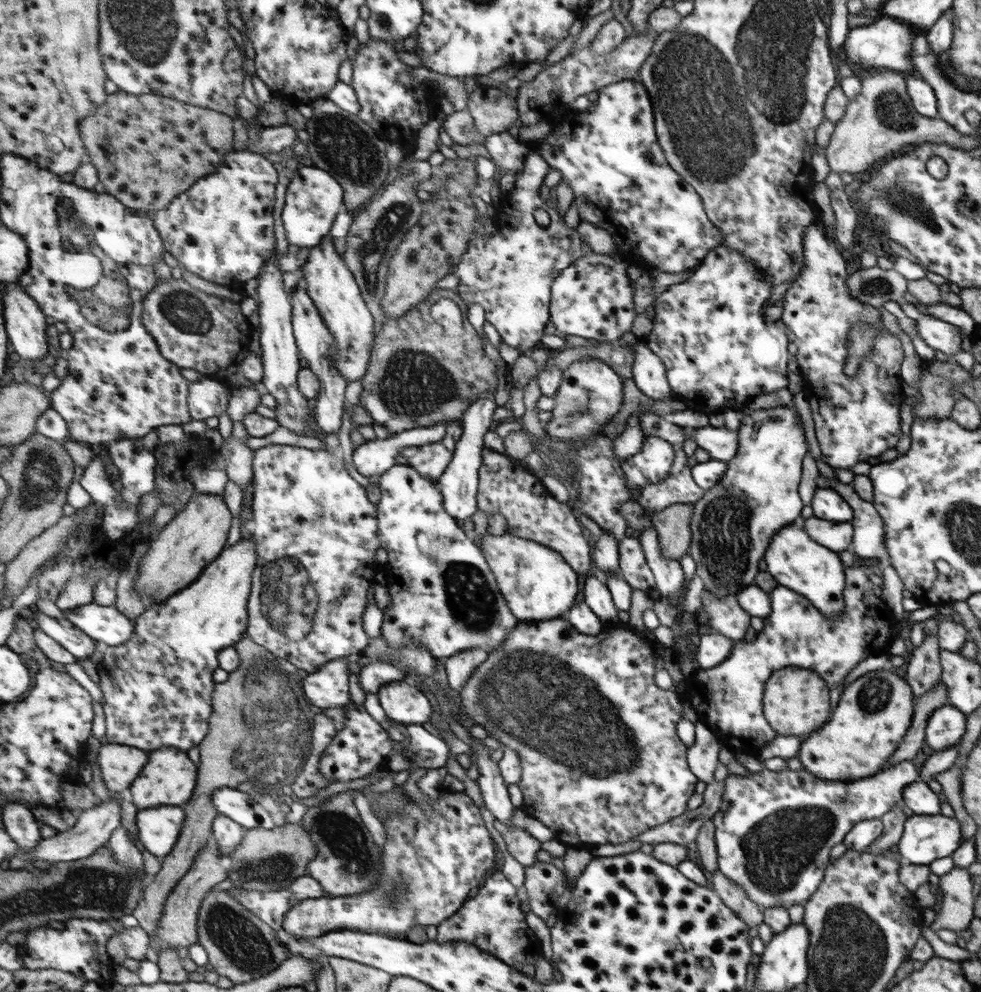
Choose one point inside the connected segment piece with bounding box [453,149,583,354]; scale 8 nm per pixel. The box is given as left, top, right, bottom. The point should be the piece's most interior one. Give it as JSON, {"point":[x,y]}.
{"point":[510,274]}

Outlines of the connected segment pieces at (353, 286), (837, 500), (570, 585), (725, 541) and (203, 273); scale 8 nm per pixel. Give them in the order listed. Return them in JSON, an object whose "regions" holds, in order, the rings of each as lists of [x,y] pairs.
{"regions":[[[[327,237],[322,245],[311,249],[307,263],[302,267],[305,284],[309,287],[310,295],[321,310],[322,316],[328,323],[338,344],[338,354],[334,363],[346,375],[348,382],[365,376],[370,362],[374,344],[374,317],[364,303],[360,288],[344,260],[338,252],[334,238]]],[[[817,488],[814,492],[812,508],[814,514],[822,520],[834,520],[838,523],[852,520],[852,507],[832,488]]],[[[507,531],[501,536],[486,532],[481,541],[481,550],[497,577],[501,593],[519,620],[545,621],[561,618],[573,608],[580,584],[576,571],[566,562],[566,558],[562,558],[562,554],[544,543],[518,538]]],[[[786,405],[742,414],[741,425],[737,430],[741,438],[737,456],[727,462],[729,468],[721,481],[705,491],[705,496],[694,503],[693,544],[689,554],[696,563],[695,573],[702,578],[704,588],[718,597],[735,596],[738,590],[752,584],[758,572],[758,562],[768,548],[770,536],[800,516],[802,500],[798,496],[798,482],[802,476],[802,460],[808,452],[802,425],[800,414],[796,409],[786,408]]],[[[232,151],[217,173],[198,181],[192,189],[173,200],[168,209],[155,212],[155,223],[163,236],[167,250],[184,264],[185,269],[206,281],[229,286],[236,282],[248,283],[263,274],[263,270],[276,252],[276,184],[280,174],[276,166],[254,151]]]]}

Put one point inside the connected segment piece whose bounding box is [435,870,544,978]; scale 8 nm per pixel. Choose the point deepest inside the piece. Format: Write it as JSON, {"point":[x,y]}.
{"point":[489,921]}

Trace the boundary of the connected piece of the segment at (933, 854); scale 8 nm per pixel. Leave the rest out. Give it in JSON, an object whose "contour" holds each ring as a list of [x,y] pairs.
{"contour":[[[913,815],[907,818],[897,850],[904,862],[929,865],[934,858],[946,858],[962,843],[961,824],[956,818]]]}

